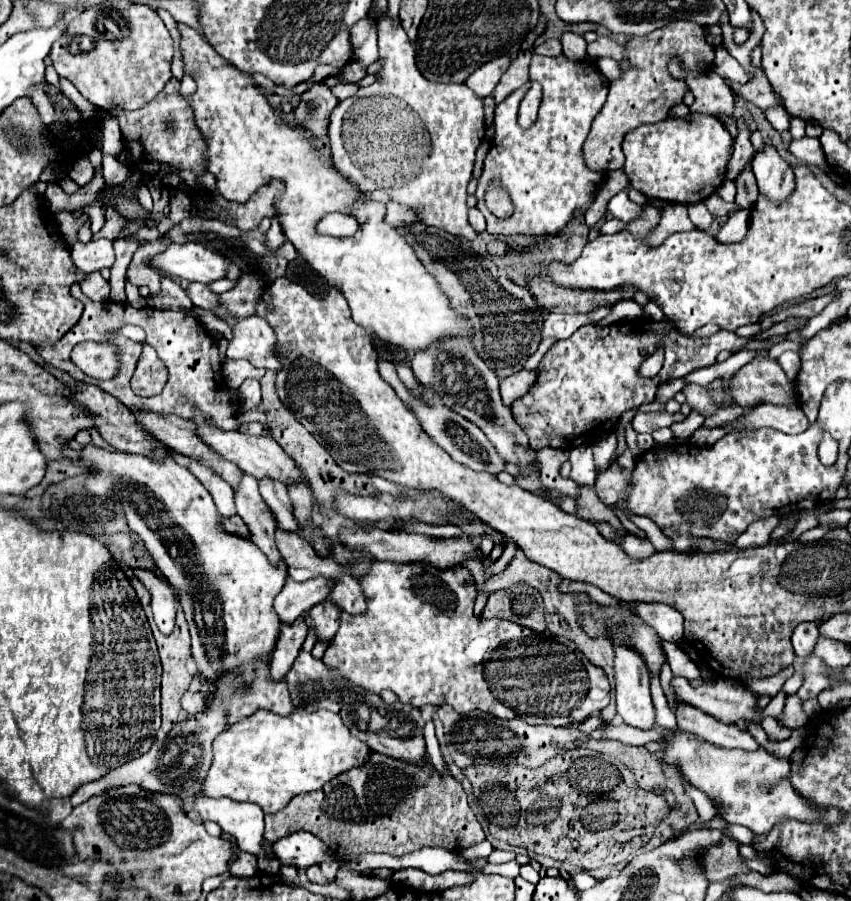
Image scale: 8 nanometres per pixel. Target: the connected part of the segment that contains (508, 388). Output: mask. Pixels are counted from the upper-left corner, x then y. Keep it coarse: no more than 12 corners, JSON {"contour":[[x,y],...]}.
{"contour":[[522,368],[500,382],[502,402],[510,406],[536,382],[538,370]]}

